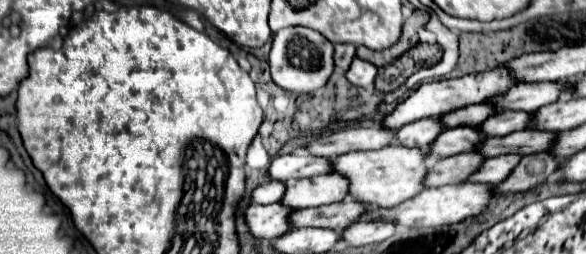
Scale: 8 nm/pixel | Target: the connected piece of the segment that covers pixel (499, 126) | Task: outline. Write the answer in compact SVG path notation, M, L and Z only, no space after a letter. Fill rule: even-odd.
M502 111L494 113L480 125L480 133L484 137L494 137L494 135L508 135L514 131L522 131L528 127L530 113L514 113L514 111Z

